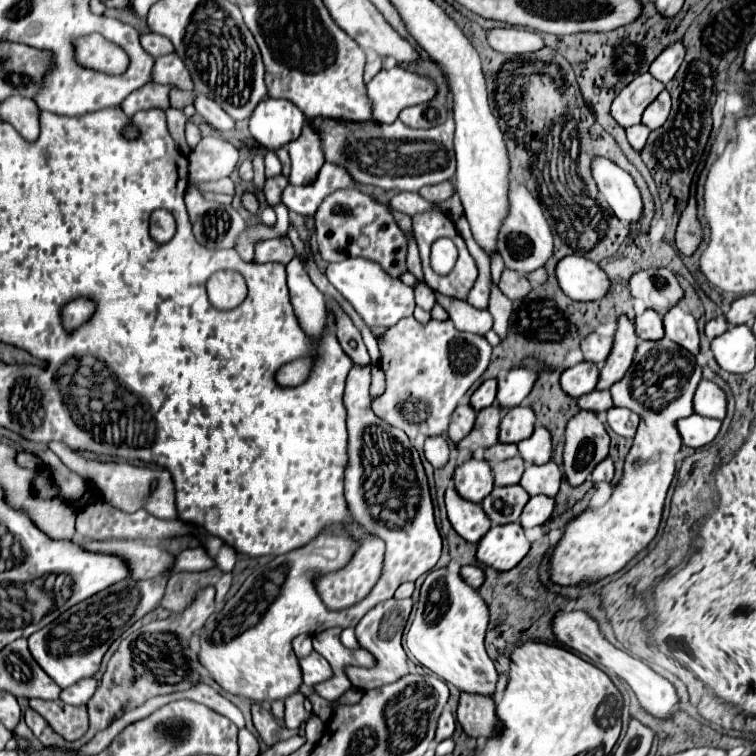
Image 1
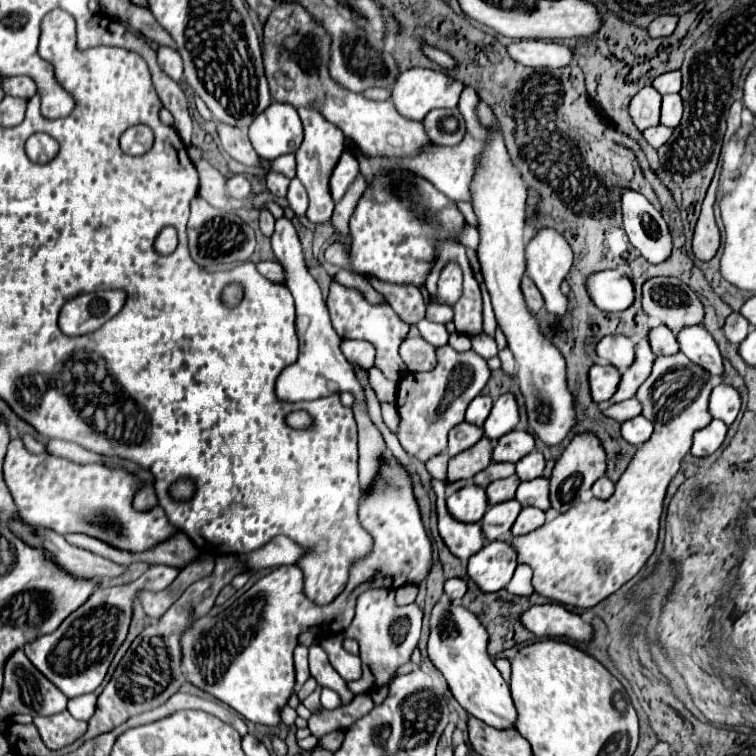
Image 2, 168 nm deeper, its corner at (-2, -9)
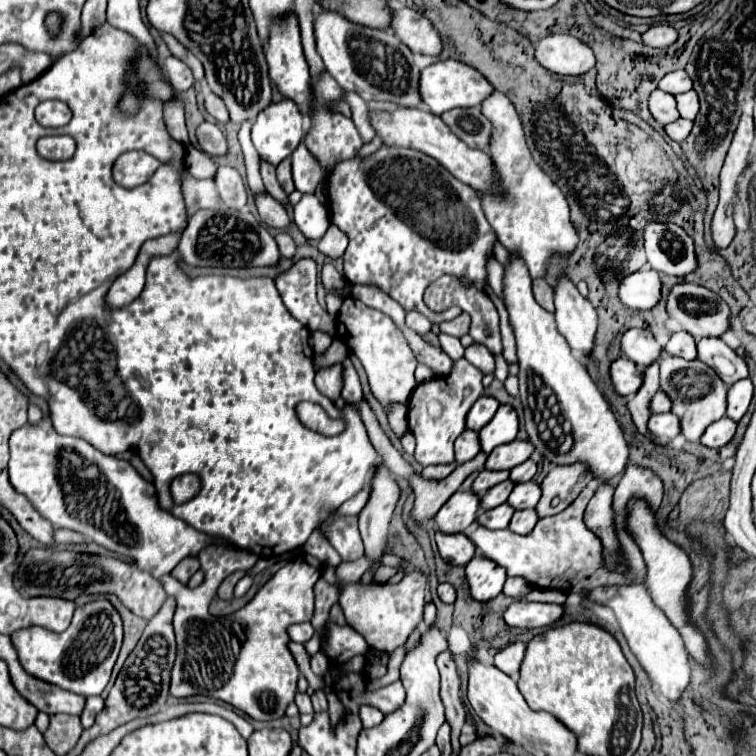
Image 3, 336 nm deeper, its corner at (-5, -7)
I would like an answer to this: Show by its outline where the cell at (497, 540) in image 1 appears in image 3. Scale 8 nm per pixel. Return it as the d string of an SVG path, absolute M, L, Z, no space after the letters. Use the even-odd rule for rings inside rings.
M475 555L467 565L465 565L465 579L469 583L471 597L475 601L491 601L495 599L505 583L505 569L495 565L493 561Z

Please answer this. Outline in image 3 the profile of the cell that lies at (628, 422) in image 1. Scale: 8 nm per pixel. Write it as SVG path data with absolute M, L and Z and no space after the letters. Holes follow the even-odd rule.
M675 413L651 415L649 431L659 439L669 439L671 441L679 435L679 417L675 417Z

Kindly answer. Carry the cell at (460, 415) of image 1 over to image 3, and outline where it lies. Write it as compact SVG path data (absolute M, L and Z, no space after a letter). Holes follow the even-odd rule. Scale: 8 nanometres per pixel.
M465 429L457 441L455 441L455 461L461 465L461 463L467 463L471 461L477 453L481 451L481 445L479 445L479 437L475 431L469 431Z

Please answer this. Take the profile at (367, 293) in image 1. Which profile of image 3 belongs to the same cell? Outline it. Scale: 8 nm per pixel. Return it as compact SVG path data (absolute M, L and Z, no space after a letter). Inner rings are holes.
M347 297L337 315L337 337L363 363L365 373L369 377L371 393L381 403L385 413L389 411L389 407L393 403L403 403L403 405L409 403L409 397L417 385L415 375L413 375L415 367L417 367L417 359L415 359L407 339L397 329L397 325L391 321L389 315L367 307L359 299Z

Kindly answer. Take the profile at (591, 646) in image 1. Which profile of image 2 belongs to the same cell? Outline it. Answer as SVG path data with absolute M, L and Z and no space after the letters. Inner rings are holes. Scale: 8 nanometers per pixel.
M558 603L532 605L522 615L522 625L540 639L570 639L576 643L590 643L594 637L594 627L590 623L584 623L578 613L572 613Z

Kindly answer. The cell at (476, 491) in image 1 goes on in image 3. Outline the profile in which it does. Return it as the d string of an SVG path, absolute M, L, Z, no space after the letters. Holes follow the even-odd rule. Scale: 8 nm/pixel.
M457 491L435 515L437 531L447 535L463 533L475 521L477 511L479 511L479 497L471 491L469 493Z

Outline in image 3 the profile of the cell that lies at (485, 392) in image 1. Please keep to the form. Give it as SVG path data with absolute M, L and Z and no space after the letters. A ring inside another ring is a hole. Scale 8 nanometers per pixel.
M487 395L479 397L479 401L475 403L475 409L471 409L471 413L467 413L467 429L479 431L481 427L485 427L493 419L497 407L499 407L499 401L491 399Z

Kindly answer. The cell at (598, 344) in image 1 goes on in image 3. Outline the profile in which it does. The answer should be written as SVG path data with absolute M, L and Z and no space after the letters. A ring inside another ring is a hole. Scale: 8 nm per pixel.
M629 329L621 339L621 349L627 359L637 363L639 369L645 369L651 361L659 361L663 353L663 347L647 329Z

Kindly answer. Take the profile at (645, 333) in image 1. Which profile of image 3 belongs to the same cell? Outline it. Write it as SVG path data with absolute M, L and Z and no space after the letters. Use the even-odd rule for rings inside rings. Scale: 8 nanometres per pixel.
M677 331L665 345L665 351L669 355L677 355L683 359L697 359L697 343L687 331Z

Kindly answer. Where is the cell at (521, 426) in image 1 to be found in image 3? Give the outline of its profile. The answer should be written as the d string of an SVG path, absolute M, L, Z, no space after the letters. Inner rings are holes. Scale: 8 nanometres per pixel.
M511 441L507 445L499 445L499 449L495 449L485 463L485 469L489 471L501 471L501 469L513 469L515 465L523 463L529 459L529 455L533 453L533 445L529 441Z

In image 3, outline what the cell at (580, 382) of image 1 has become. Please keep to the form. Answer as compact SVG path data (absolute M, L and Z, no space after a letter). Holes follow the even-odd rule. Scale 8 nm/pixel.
M619 357L611 365L611 379L613 379L617 393L631 395L639 391L639 385L643 385L643 371L639 371L637 365L629 361L627 357Z

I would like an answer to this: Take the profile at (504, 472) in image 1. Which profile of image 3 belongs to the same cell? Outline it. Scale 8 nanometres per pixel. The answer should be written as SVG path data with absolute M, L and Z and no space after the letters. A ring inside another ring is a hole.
M503 481L503 483L499 483L499 485L491 487L491 489L481 497L481 505L479 505L479 507L481 507L481 511L493 509L493 507L497 507L497 505L505 503L511 491L513 491L513 483L511 483L511 481Z

